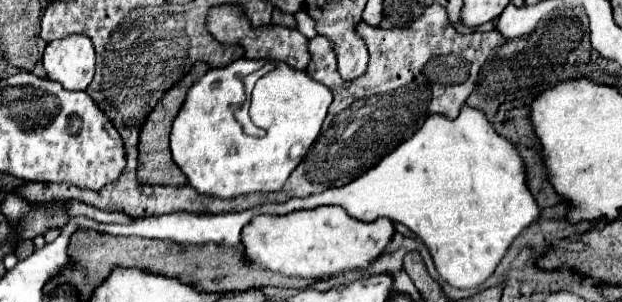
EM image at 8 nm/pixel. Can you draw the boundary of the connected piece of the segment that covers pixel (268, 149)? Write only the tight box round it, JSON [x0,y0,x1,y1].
[173,59,333,199]

